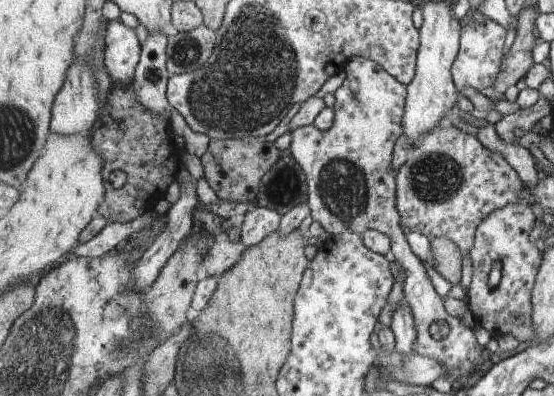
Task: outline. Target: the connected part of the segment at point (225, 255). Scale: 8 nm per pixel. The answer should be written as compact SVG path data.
M242 240L238 243L216 241L203 261L204 274L209 274L210 277L222 277L242 259L246 249L247 246Z

